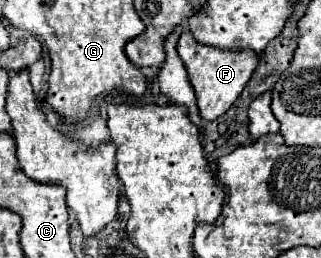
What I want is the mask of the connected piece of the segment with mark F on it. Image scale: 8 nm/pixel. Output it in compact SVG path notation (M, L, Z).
M184 29L184 33L180 35L176 49L188 69L188 77L194 87L196 99L198 99L200 117L206 121L214 121L228 111L228 107L238 99L238 95L246 87L246 83L250 81L250 75L254 73L254 69L258 65L256 53L252 53L248 49L246 51L222 51L222 49L212 49L212 47L200 45L194 41L194 37L188 29Z

